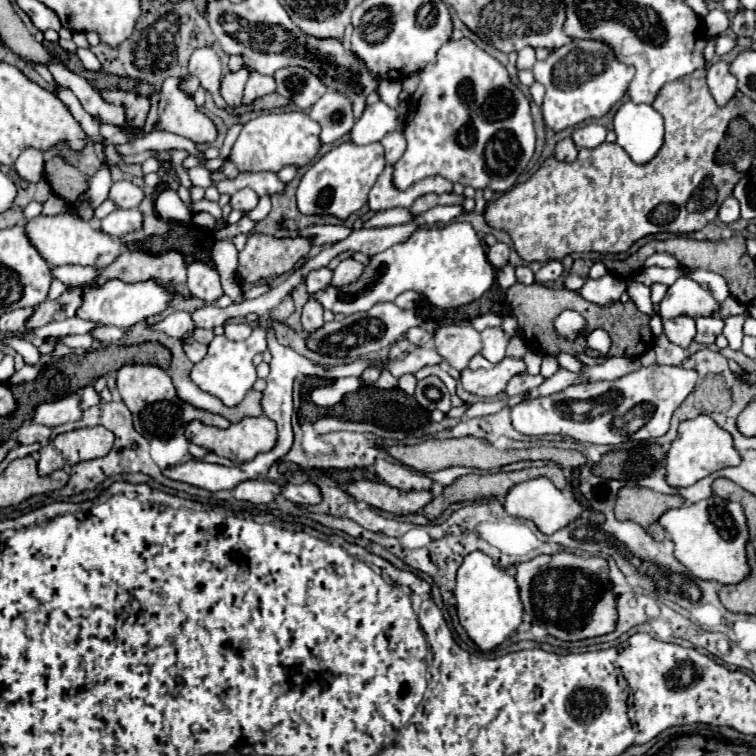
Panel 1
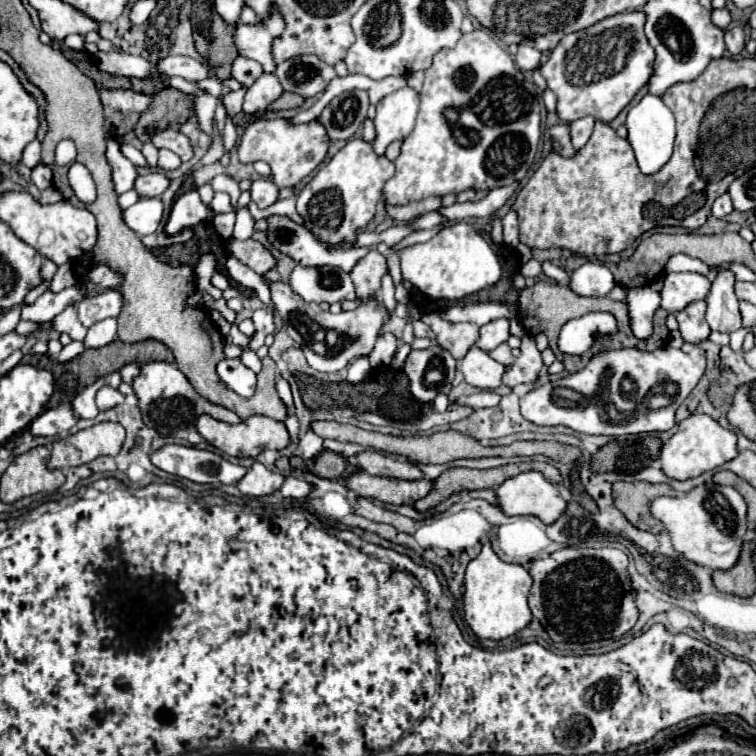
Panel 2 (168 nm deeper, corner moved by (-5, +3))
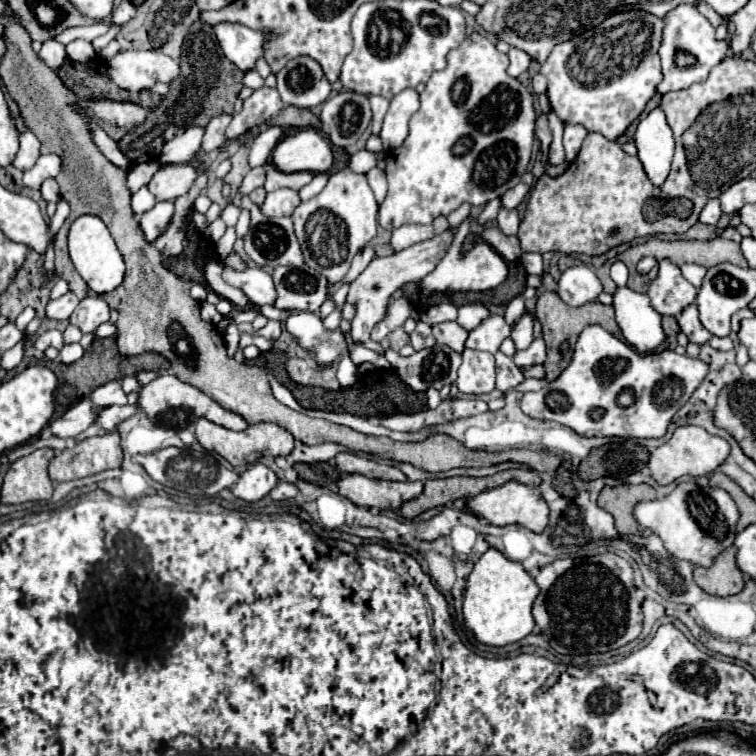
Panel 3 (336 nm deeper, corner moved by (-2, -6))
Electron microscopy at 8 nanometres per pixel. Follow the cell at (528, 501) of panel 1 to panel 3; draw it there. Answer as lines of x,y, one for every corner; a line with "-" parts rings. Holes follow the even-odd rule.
506,482
498,488
492,488
492,490
486,490
474,498
468,500
468,508
478,514
478,516
484,516
488,518
494,526
508,526
508,524
520,524
532,532
544,532
544,528
548,526
548,514
550,514
550,508
546,504
546,500
540,496
538,488
532,488
532,486
524,486
520,482

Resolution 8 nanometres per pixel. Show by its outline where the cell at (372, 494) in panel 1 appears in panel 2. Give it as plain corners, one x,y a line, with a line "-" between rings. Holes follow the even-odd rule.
361,471
347,477
347,489
355,491
359,497
371,497
391,505
413,505
417,499
425,497
429,489
433,489
433,483
429,479
405,481

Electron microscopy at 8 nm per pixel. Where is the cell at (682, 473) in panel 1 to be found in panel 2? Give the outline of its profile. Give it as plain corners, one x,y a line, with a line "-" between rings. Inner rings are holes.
689,415
687,419
683,419
679,423
677,433
663,443
659,459
663,463
663,473
671,479
679,479
685,481
689,477
697,477
705,471
717,469
719,465
723,465
725,461
731,461
733,457
737,457
737,437
733,431
723,429
715,419
711,419
709,415

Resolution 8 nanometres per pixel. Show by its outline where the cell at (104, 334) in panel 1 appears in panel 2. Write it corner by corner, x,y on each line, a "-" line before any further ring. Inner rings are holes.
109,317
109,319
103,319
103,321
95,323
93,327
89,327
83,343
85,343
85,347
97,349
97,347
111,343
115,337
117,337
117,319

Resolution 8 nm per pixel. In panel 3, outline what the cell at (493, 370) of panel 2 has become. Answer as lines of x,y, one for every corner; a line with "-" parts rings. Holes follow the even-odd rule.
464,350
456,386
464,394
490,394
494,390
494,356
480,350

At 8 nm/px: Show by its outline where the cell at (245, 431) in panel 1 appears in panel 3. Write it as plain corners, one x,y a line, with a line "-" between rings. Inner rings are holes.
200,418
200,420
196,422
194,430
196,430
198,442
200,442
206,450
218,452
218,454
220,454
222,458
226,458
232,466
246,464
244,458
250,456
250,454
254,454
254,452
266,450
266,452
270,452
272,456
286,456
286,454
290,454
292,448
294,448
294,438
292,438
284,428
280,428
278,424
272,424
272,422
258,422
258,424
248,426
248,428
242,430
242,432
234,432
234,430
226,430
226,428
222,428
222,426
218,426
218,424
212,424
212,422
208,422
206,418

